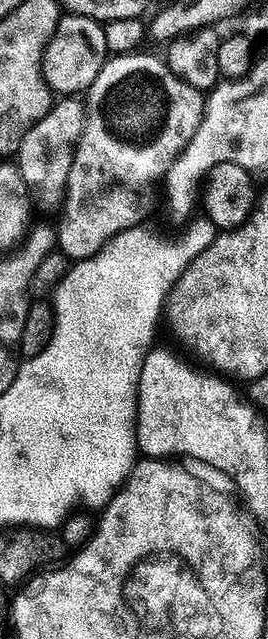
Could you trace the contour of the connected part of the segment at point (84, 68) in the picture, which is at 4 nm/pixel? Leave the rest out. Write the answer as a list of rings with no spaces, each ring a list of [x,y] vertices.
[[[63,16],[57,18],[54,31],[45,42],[46,49],[41,50],[42,77],[46,80],[46,86],[55,94],[78,95],[90,88],[108,59],[104,31],[102,25],[92,18]]]

